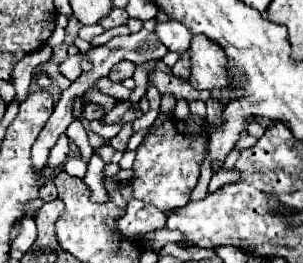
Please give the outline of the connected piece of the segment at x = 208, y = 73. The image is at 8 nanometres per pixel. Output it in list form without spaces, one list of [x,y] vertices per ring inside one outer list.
[[[193,37],[187,53],[191,57],[191,87],[213,89],[227,87],[231,83],[225,53],[217,43],[211,43],[207,37]]]

